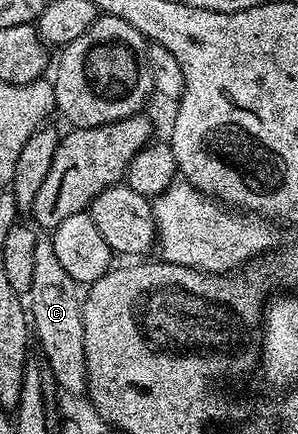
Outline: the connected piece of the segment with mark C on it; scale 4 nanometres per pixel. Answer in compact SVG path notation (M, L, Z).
M40 233L40 234L37 234L37 236L36 236L36 245L35 245L35 249L34 249L34 285L32 286L32 289L30 292L30 327L31 327L31 330L34 332L35 342L36 342L36 339L38 342L40 342L40 351L42 354L44 354L44 359L45 359L45 360L43 359L43 362L46 364L46 367L47 367L46 362L48 362L48 367L50 370L52 370L52 375L54 378L56 378L57 385L60 386L61 389L64 390L65 393L68 395L83 396L85 394L85 392L87 392L87 390L88 390L88 370L86 369L86 341L84 340L84 301L82 298L82 287L81 287L81 284L78 284L74 281L74 277L70 277L70 273L66 273L66 269L62 269L62 264L61 264L61 262L58 261L57 254L54 253L54 245L52 244L51 234L48 234L48 233Z

